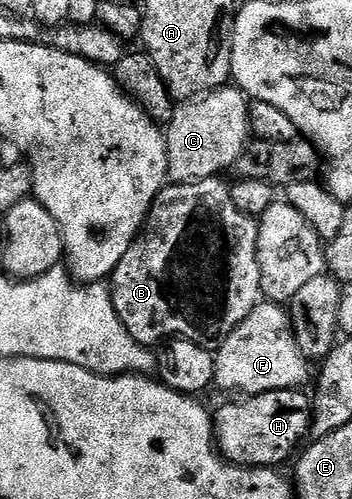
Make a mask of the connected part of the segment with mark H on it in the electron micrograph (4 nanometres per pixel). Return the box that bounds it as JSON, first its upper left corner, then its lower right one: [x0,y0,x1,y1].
[214,389,312,469]

